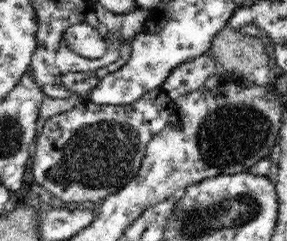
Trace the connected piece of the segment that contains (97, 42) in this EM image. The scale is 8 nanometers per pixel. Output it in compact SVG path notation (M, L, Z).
M75 24L62 33L64 44L69 50L87 59L106 55L106 45L100 35L89 24Z

